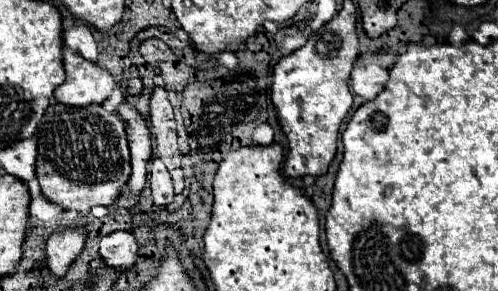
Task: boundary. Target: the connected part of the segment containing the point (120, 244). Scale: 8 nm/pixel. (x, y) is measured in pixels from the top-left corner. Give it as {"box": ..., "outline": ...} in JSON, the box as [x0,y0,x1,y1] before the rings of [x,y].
{"box":[101,230,137,268],"outline":[[[117,230],[101,240],[101,258],[105,260],[107,266],[115,268],[129,268],[135,262],[137,256],[137,240],[133,232],[129,230]]]}

